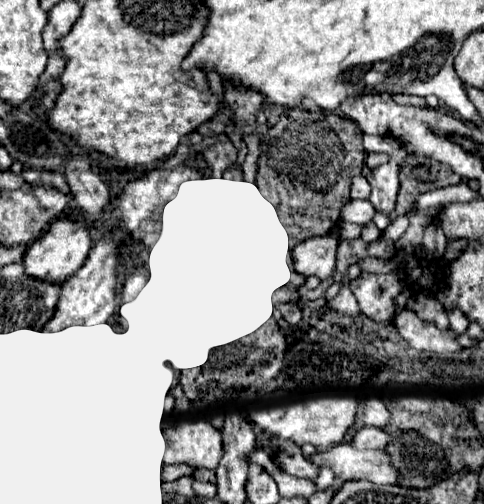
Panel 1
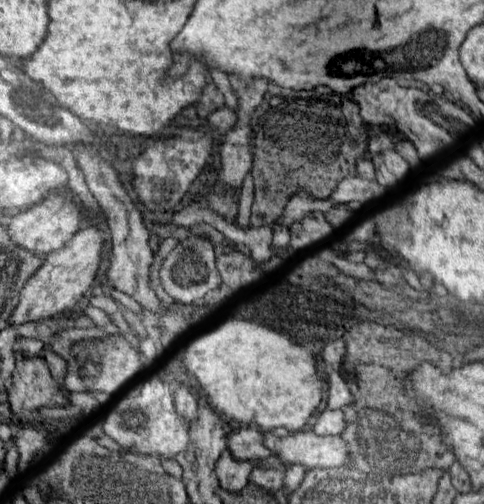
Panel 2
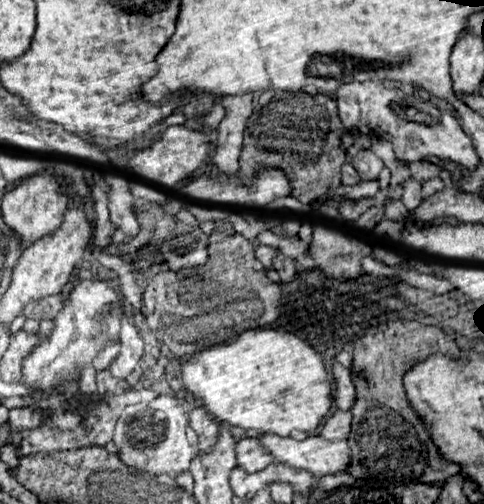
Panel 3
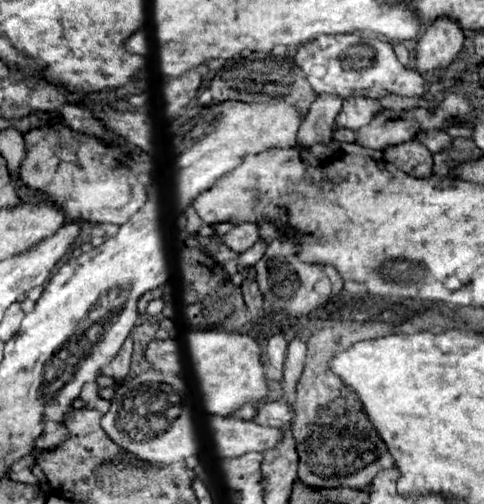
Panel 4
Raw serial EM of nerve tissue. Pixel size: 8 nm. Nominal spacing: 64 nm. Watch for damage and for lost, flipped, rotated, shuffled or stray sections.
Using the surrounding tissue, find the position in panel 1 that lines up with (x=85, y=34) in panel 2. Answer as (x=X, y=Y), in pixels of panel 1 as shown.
(x=83, y=70)

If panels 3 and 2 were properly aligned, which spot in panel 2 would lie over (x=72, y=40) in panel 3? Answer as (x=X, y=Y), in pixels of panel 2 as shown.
(x=84, y=31)

